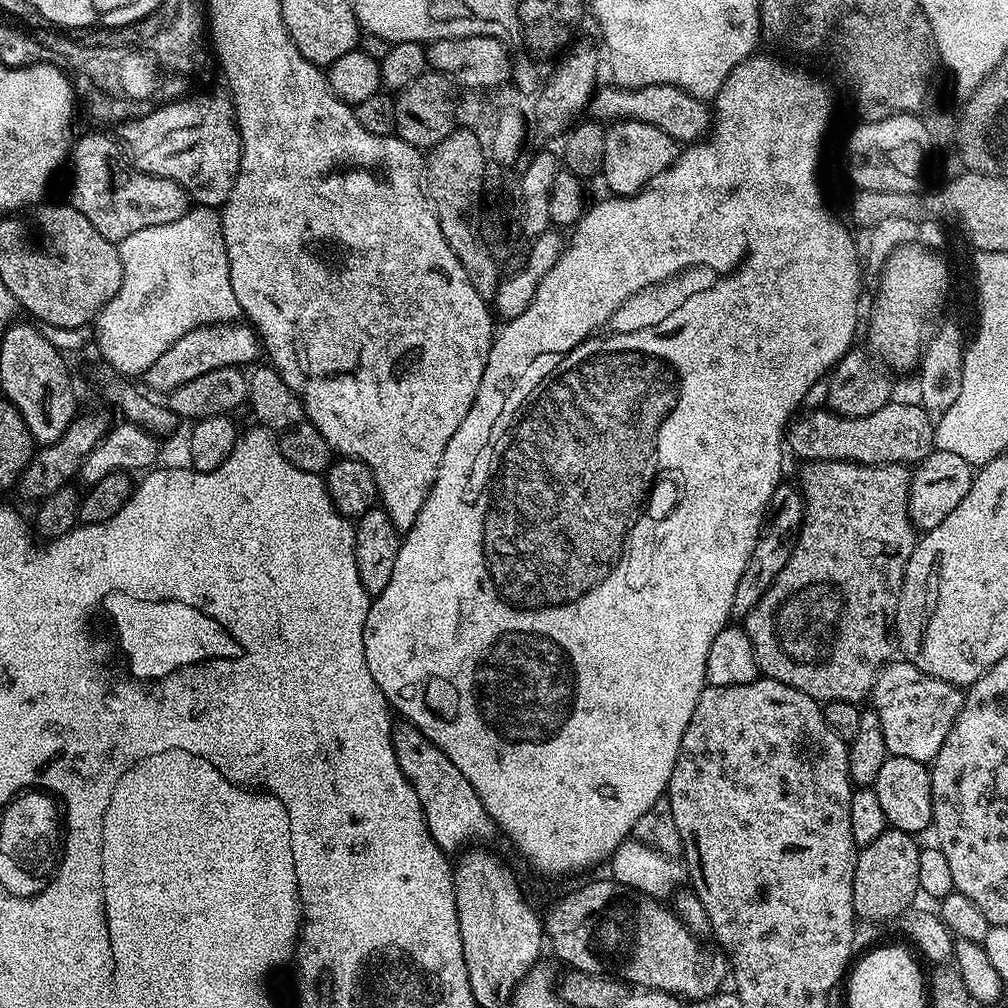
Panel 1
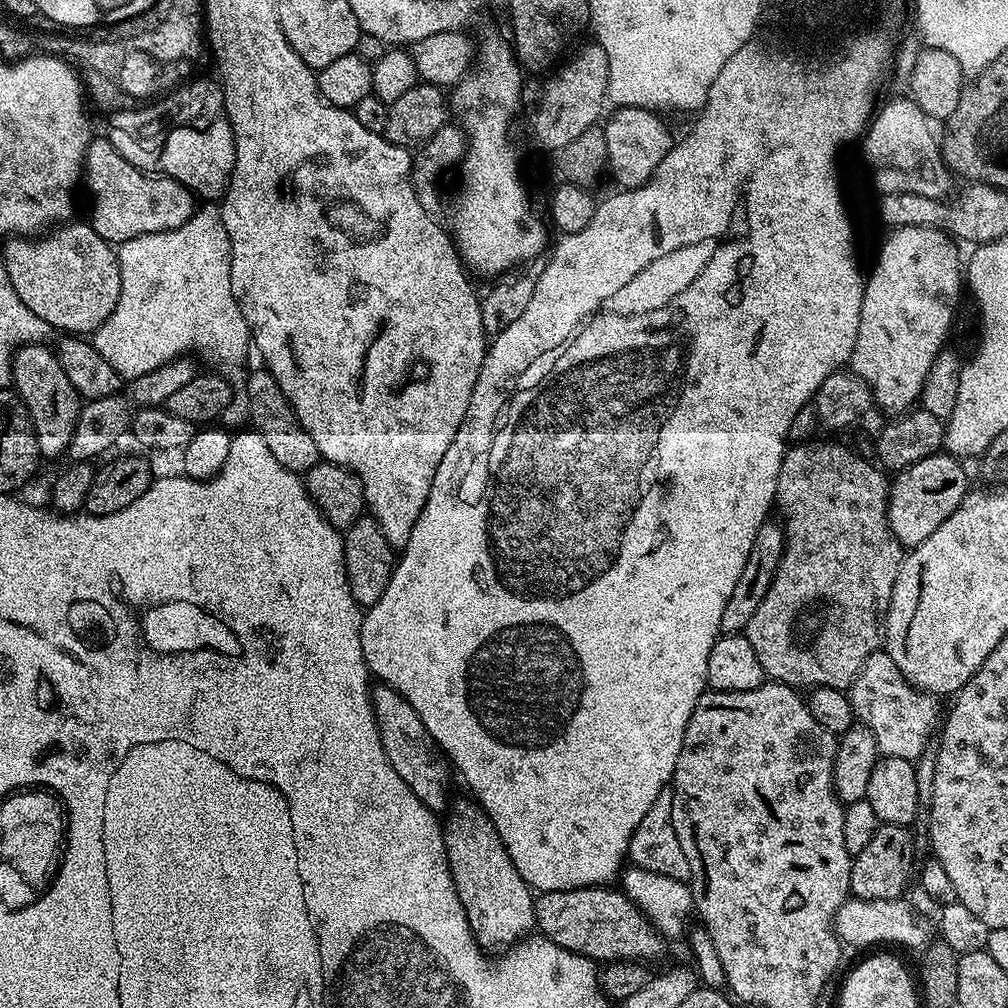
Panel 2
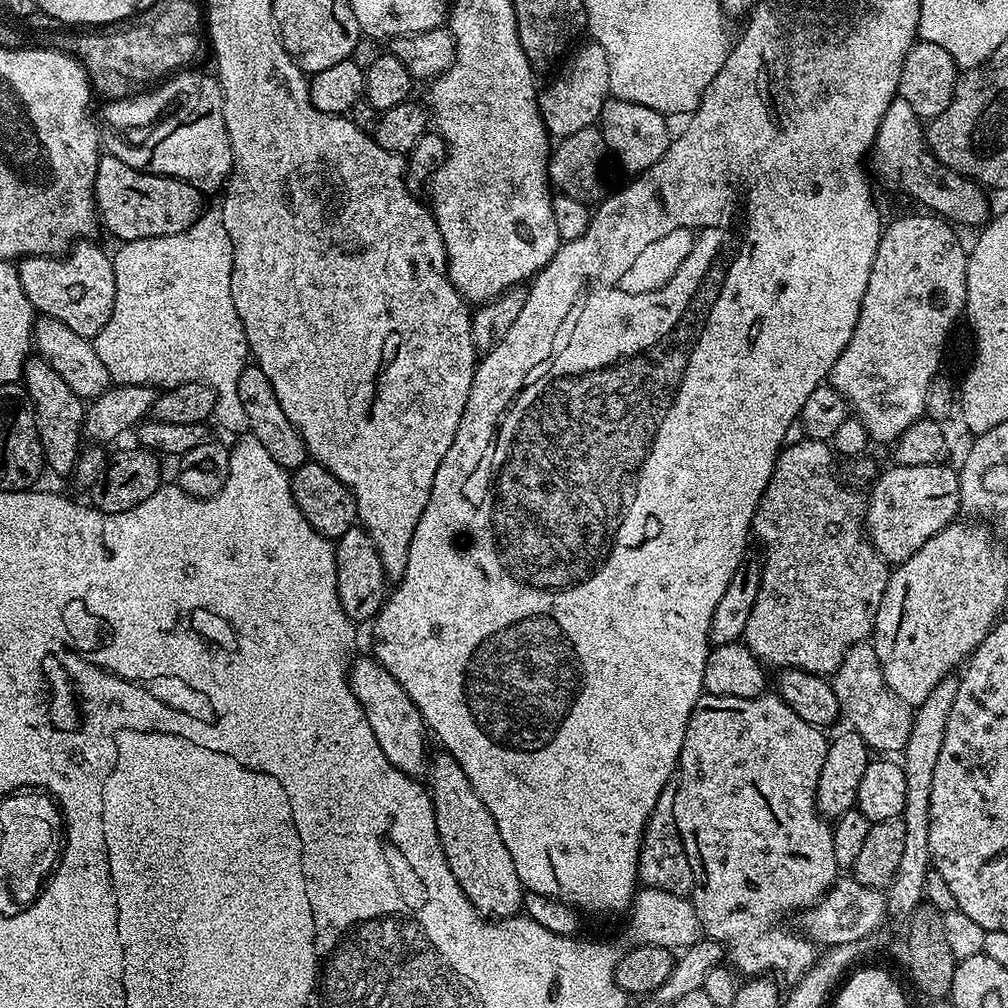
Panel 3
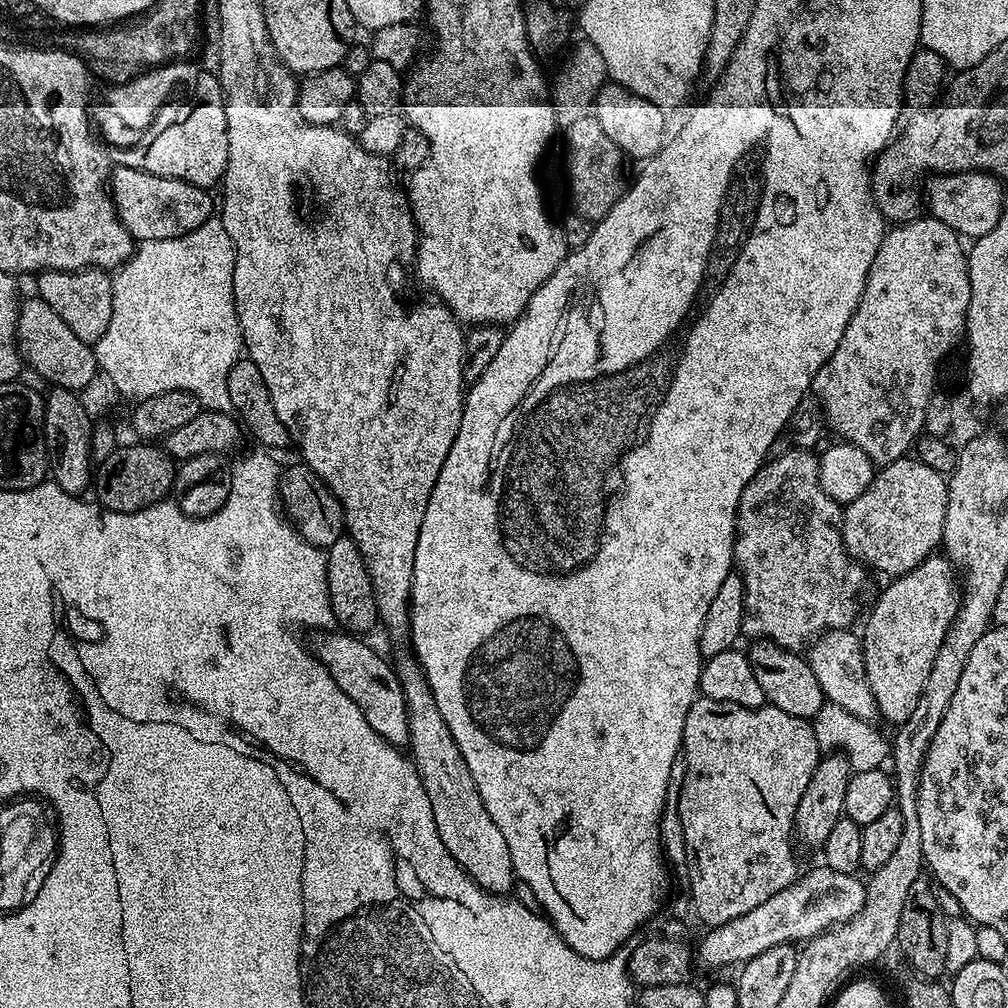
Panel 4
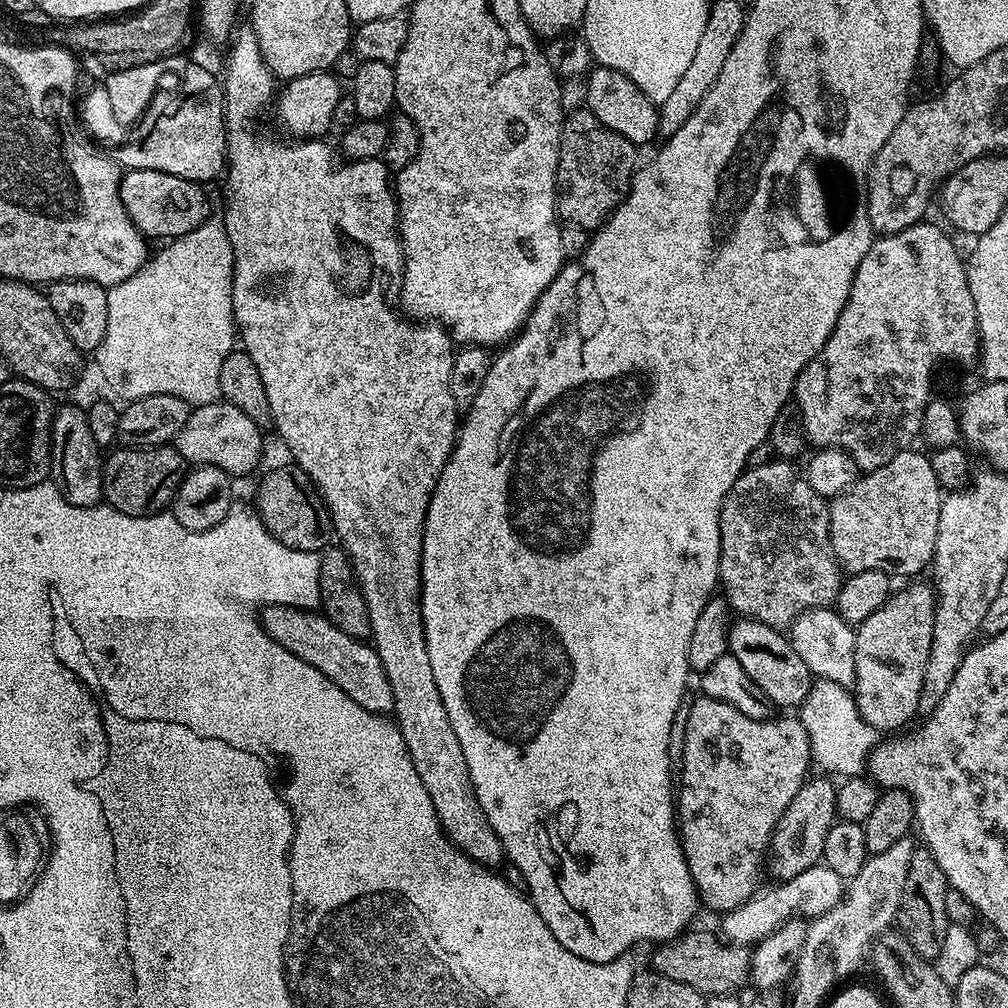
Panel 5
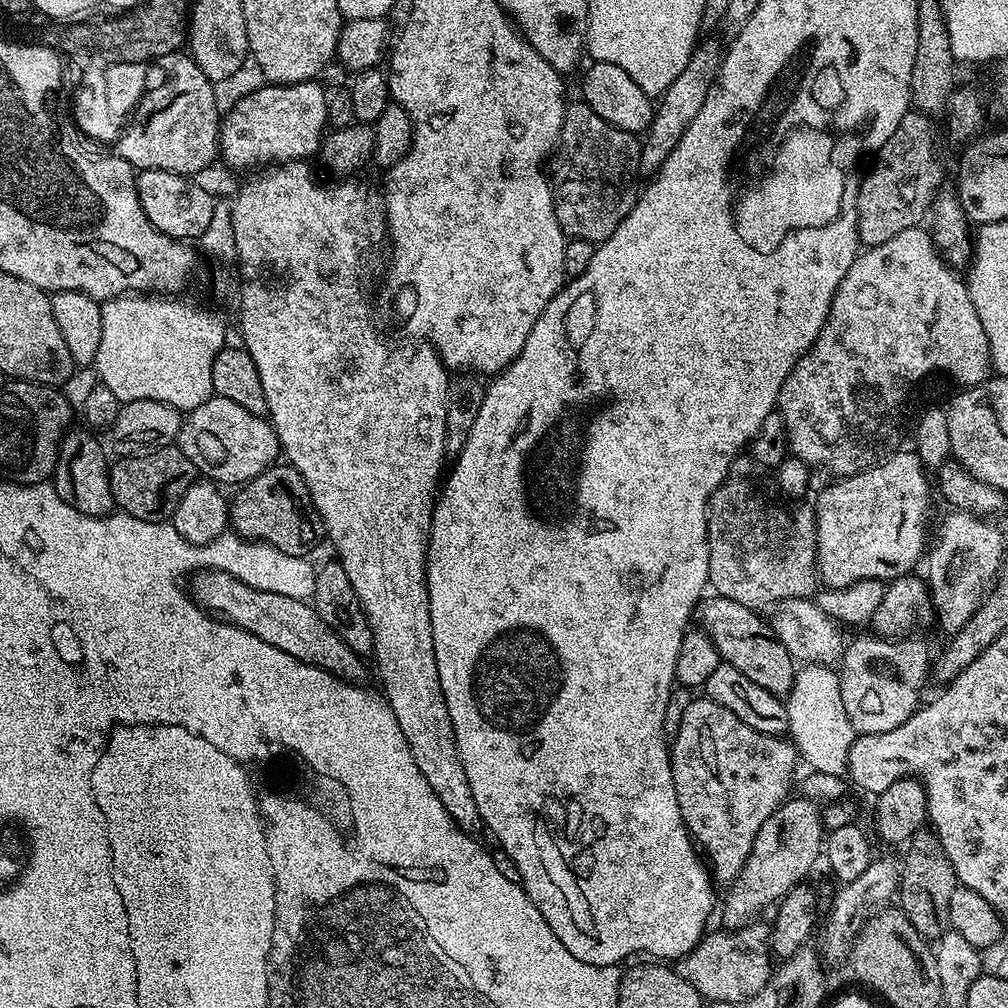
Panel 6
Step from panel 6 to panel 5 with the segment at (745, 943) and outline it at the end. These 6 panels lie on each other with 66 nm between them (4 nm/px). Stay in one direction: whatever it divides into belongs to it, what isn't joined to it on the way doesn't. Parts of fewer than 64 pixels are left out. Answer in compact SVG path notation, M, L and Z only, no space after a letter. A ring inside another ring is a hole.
M713 931L714 933L691 932L681 934L671 942L653 947L651 949L651 971L666 978L674 978L674 982L682 982L686 986L698 990L706 998L733 995L736 989L732 988L740 988L743 984L749 983L752 971L752 953L747 947L725 942L718 938L715 931Z

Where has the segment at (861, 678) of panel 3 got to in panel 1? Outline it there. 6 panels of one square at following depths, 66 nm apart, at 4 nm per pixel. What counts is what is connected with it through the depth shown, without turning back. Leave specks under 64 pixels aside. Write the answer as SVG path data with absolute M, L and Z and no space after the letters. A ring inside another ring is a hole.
M903 658L893 659L881 668L870 693L871 707L882 722L882 738L889 756L916 759L927 765L935 760L946 734L964 708L965 693L942 678L934 678Z

